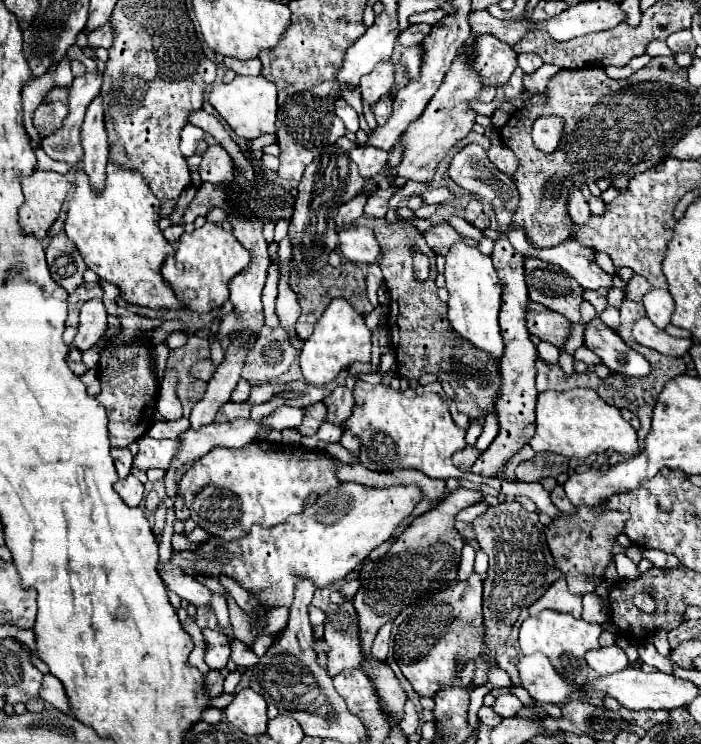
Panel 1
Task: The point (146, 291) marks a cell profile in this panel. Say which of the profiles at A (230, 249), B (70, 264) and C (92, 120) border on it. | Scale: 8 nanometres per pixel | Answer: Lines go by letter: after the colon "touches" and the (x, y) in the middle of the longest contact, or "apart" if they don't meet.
A: touches (166, 281)
B: touches (76, 247)
C: touches (88, 176)

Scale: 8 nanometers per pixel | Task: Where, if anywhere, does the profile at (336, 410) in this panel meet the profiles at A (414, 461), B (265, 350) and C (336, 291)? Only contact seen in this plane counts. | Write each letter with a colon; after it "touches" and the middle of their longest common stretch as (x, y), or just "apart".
A: touches (353, 408)
B: apart
C: apart

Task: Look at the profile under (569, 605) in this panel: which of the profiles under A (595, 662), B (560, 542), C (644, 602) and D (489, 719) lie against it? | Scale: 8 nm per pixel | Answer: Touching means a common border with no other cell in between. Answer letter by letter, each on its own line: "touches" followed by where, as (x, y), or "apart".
A: apart
B: touches (568, 587)
C: apart
D: apart

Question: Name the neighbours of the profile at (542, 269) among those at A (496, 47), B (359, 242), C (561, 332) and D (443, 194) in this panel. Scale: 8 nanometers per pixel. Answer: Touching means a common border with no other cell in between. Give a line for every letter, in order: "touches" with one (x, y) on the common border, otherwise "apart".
A: apart
B: apart
C: touches (554, 310)
D: apart

